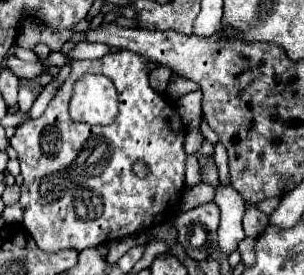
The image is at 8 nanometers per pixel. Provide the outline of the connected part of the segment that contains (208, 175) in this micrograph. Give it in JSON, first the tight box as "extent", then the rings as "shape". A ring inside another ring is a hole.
{"extent":[201,158,219,186],"shape":[[[207,158],[207,166],[205,166],[205,170],[201,172],[201,180],[203,180],[203,182],[209,182],[211,186],[217,186],[217,184],[219,184],[219,178],[217,178],[217,168],[215,168],[213,158]]]}

